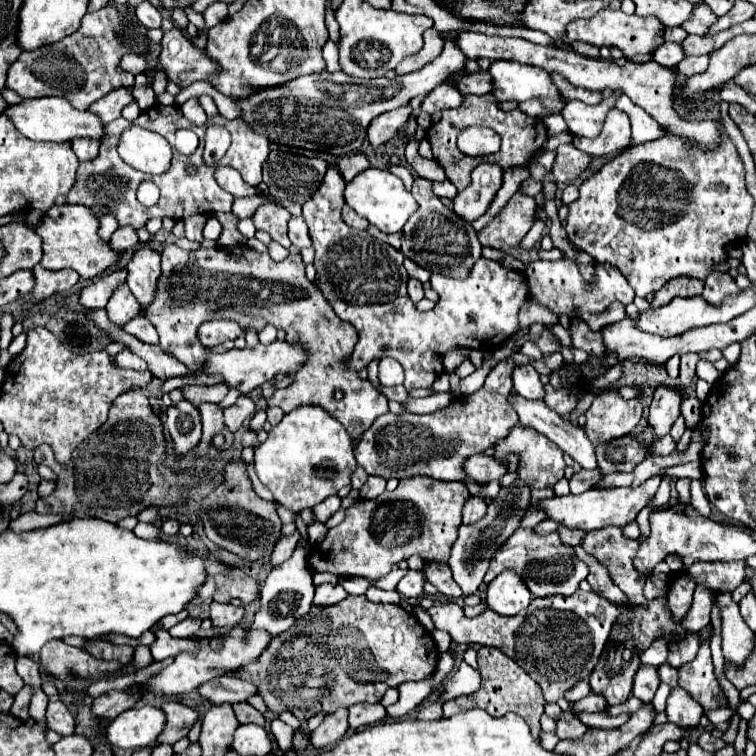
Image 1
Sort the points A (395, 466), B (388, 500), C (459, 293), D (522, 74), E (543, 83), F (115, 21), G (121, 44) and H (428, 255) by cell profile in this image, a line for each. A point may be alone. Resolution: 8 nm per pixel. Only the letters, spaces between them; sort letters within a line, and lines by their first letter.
A
B
C
D E
F G
H

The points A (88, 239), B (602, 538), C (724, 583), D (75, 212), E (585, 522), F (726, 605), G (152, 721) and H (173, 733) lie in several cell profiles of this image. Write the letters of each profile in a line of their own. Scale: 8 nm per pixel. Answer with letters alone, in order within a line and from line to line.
A D
B
C
E
F
G
H

